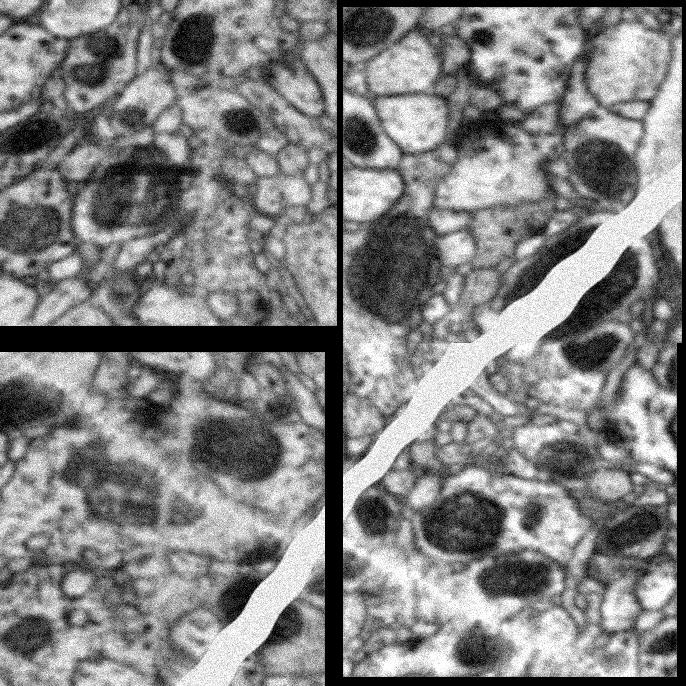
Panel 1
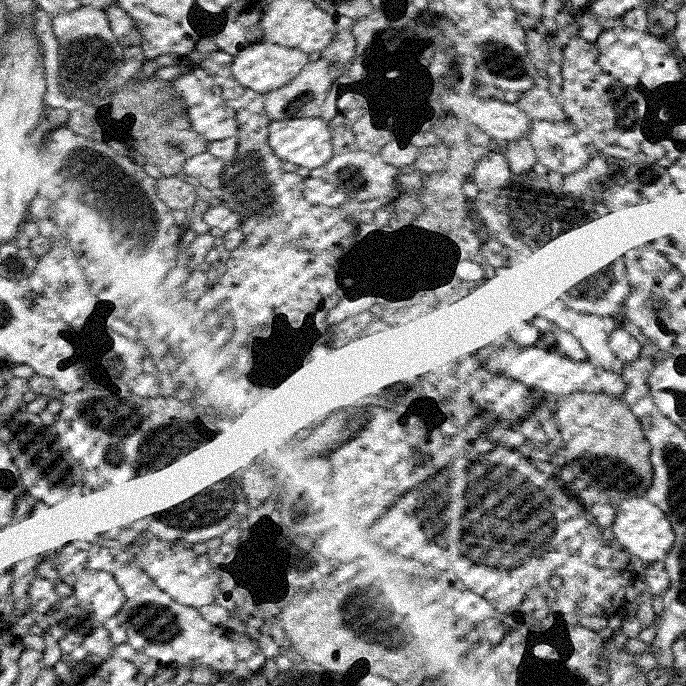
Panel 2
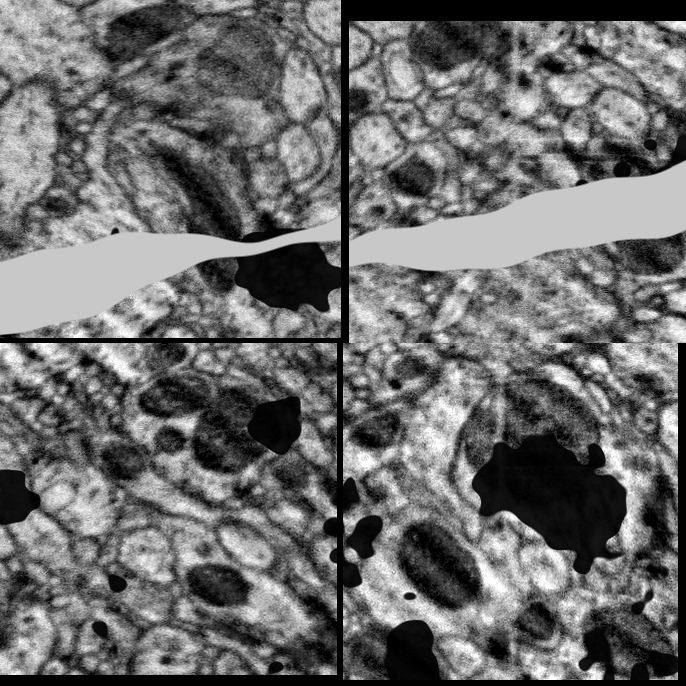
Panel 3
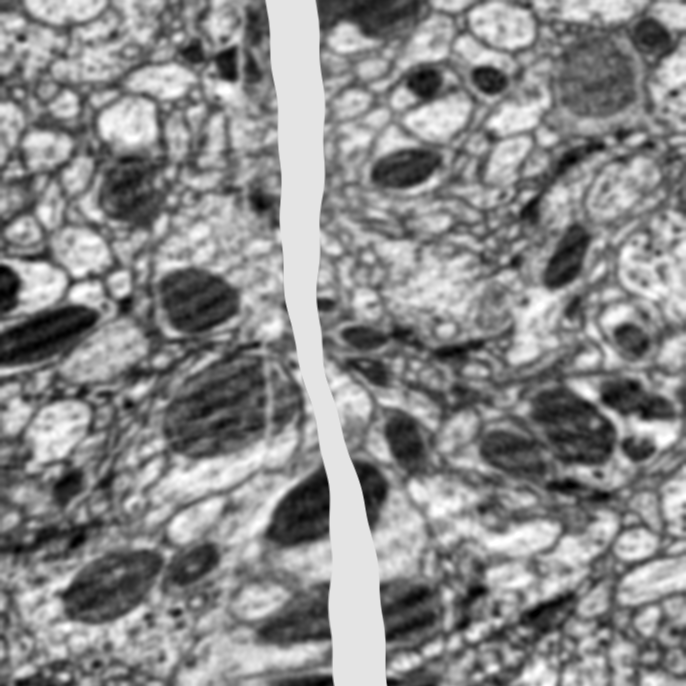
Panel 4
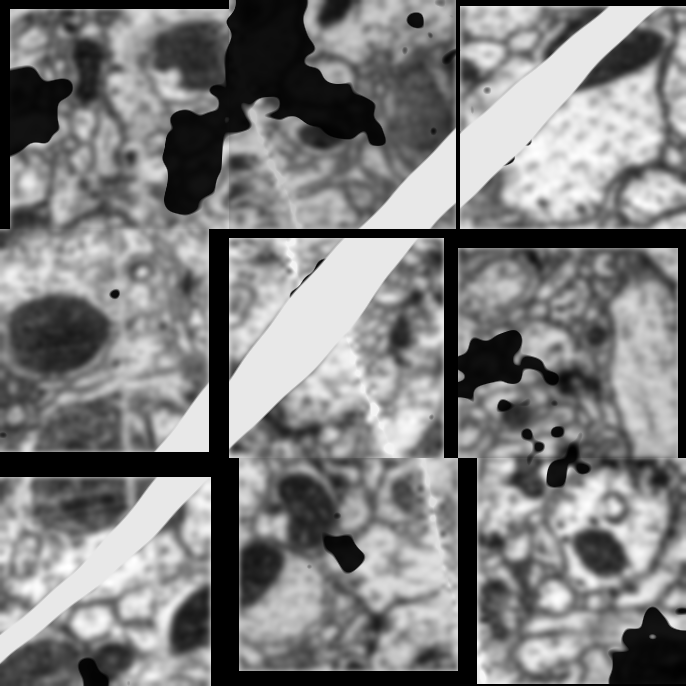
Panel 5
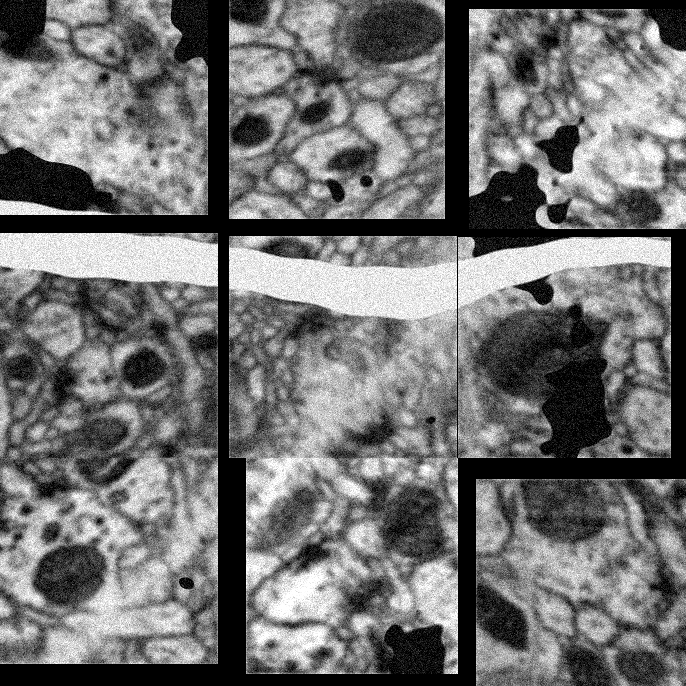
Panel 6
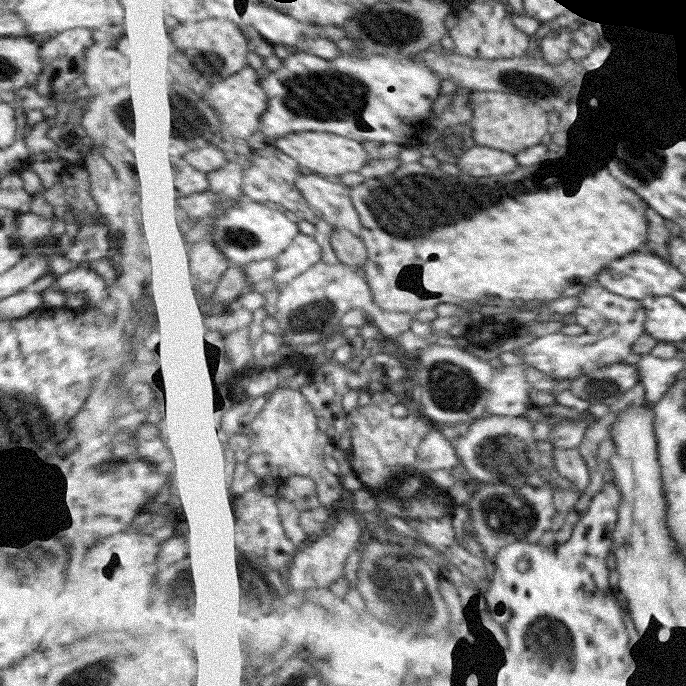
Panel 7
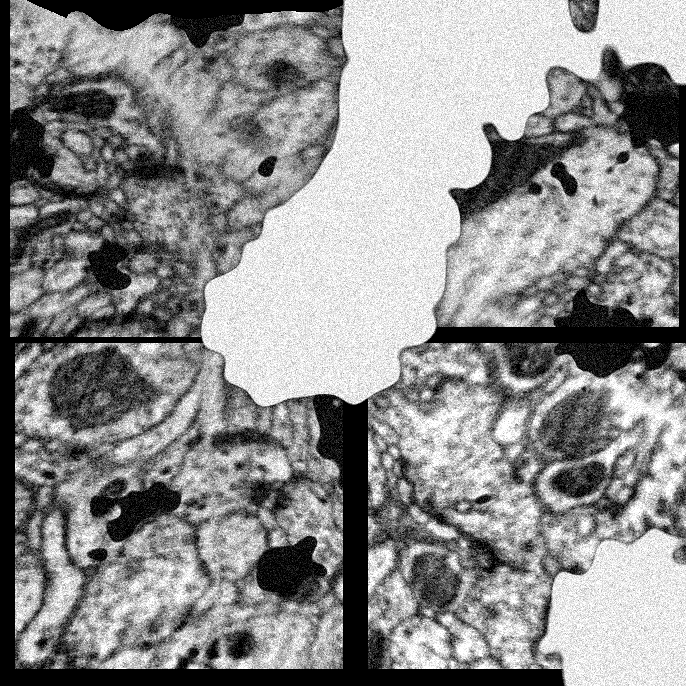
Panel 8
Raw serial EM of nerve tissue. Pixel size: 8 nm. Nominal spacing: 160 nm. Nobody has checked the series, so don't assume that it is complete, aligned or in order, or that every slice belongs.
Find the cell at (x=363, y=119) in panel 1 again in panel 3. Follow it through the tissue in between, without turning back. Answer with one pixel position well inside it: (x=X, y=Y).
(x=364, y=91)

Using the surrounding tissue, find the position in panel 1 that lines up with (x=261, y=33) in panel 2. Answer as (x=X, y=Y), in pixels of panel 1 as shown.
(x=425, y=85)

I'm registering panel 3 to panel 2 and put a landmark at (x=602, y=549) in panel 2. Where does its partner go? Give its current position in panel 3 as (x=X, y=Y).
(x=640, y=452)

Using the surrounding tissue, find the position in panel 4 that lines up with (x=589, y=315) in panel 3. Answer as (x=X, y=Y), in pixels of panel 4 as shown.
(x=191, y=269)

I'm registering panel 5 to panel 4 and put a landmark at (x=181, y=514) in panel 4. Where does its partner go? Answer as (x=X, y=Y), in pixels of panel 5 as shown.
(x=87, y=607)

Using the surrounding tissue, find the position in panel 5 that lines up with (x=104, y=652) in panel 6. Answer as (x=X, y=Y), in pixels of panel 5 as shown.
(x=590, y=655)

